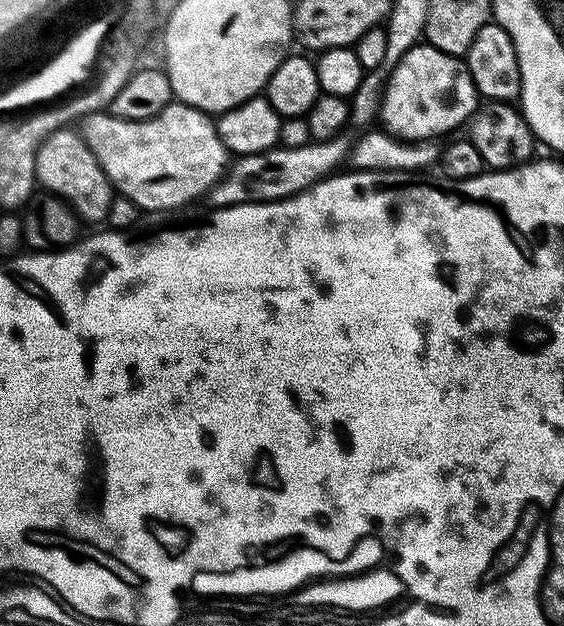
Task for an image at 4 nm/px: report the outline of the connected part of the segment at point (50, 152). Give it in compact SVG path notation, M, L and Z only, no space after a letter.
M71 127L59 128L42 146L36 155L36 178L45 193L59 196L76 212L81 221L92 224L107 221L114 189L108 175L102 170L98 158L90 150L83 135Z

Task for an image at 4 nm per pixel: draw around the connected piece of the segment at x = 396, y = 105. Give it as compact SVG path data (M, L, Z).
M417 42L388 72L384 96L380 100L378 120L383 131L400 140L436 140L456 127L467 125L477 111L478 93L468 73L468 65L461 57L451 56L427 42Z

